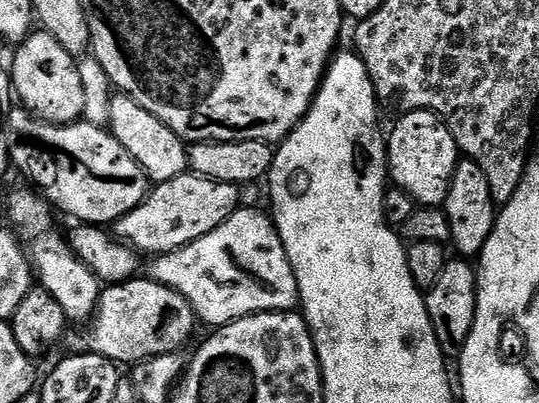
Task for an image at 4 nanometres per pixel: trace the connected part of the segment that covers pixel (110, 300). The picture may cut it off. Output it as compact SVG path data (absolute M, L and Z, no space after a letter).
M138 280L107 284L98 294L98 307L89 326L89 352L98 353L123 366L126 364L127 367L146 361L149 357L181 350L181 345L193 335L196 326L194 312L184 295L159 281Z

